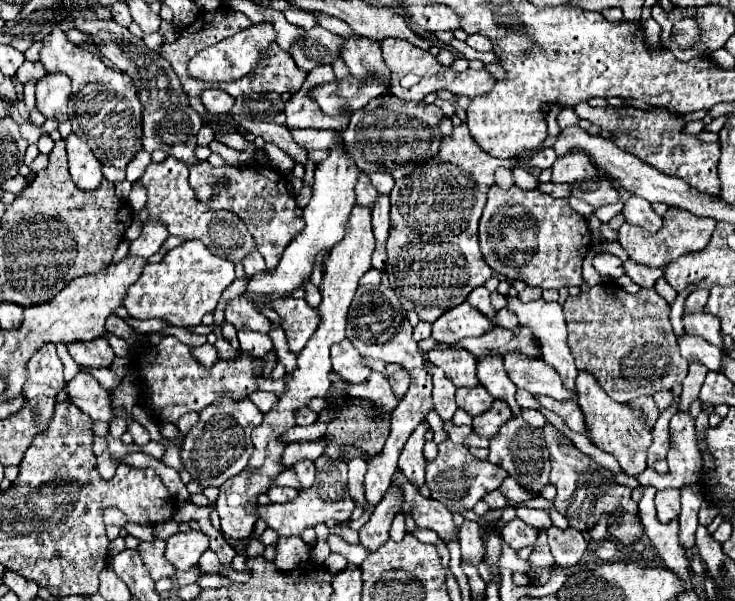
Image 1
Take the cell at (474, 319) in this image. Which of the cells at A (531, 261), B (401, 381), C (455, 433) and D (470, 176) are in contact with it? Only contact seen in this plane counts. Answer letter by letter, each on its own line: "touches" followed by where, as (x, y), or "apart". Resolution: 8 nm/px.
A: apart
B: apart
C: apart
D: touches (448, 310)

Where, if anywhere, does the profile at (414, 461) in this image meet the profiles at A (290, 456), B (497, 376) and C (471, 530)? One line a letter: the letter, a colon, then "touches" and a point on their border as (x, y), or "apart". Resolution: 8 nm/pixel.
A: apart
B: apart
C: apart

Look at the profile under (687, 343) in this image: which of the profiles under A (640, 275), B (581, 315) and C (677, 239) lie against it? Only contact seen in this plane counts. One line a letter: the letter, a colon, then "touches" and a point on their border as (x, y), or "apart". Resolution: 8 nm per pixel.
A: apart
B: touches (680, 352)
C: apart

